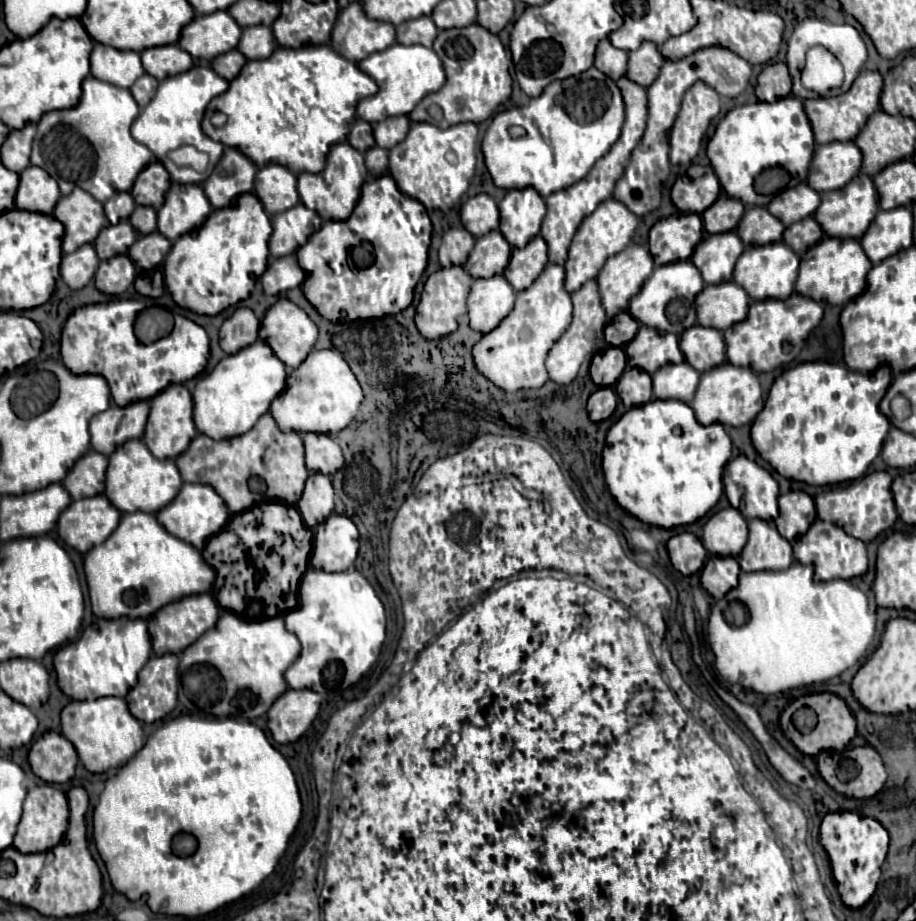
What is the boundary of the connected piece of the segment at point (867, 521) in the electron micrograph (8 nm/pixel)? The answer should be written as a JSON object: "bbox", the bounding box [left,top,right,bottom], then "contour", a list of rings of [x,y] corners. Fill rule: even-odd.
{"bbox":[816,471,898,543],"contour":[[[882,471],[882,473],[870,473],[862,479],[856,479],[846,487],[840,487],[840,489],[834,489],[834,491],[828,491],[828,493],[820,493],[816,497],[818,517],[822,521],[836,523],[848,535],[868,543],[876,535],[886,531],[888,527],[892,527],[894,521],[898,519],[890,485],[892,485],[892,477],[886,471]]]}

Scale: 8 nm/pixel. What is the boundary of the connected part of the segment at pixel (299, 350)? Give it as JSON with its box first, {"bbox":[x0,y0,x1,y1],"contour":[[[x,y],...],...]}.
{"bbox":[260,299,318,369],"contour":[[[280,299],[274,307],[268,309],[268,313],[266,313],[264,321],[262,321],[262,327],[260,327],[260,339],[272,347],[272,351],[278,355],[278,359],[282,359],[282,363],[286,367],[296,369],[308,357],[308,353],[312,351],[312,347],[314,347],[314,343],[318,339],[318,327],[292,301]]]}

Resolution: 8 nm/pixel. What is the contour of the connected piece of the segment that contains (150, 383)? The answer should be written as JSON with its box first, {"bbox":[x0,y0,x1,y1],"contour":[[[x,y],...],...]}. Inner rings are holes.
{"bbox":[60,299,210,407],"contour":[[[118,299],[118,301],[108,301],[108,303],[86,305],[86,307],[76,309],[68,317],[68,321],[62,329],[60,353],[62,353],[64,365],[74,373],[98,373],[98,375],[106,377],[110,391],[112,391],[112,399],[120,407],[126,407],[134,401],[152,399],[154,395],[164,391],[170,383],[184,383],[184,381],[196,377],[206,367],[208,357],[210,357],[210,341],[208,341],[206,331],[182,315],[176,317],[176,325],[168,337],[164,337],[152,345],[142,345],[134,335],[134,319],[140,309],[142,309],[142,301],[136,301],[136,299]]]}

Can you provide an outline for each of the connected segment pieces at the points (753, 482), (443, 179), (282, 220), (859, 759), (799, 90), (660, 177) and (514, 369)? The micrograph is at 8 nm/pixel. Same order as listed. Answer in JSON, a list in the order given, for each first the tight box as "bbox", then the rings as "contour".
[{"bbox":[724,455,778,521],"contour":[[[744,455],[736,457],[734,461],[728,461],[724,467],[724,493],[734,509],[738,509],[746,519],[764,519],[764,521],[774,521],[778,517],[778,483],[776,479],[760,465],[754,461],[746,459]]]},{"bbox":[388,123,478,209],"contour":[[[412,123],[406,139],[388,151],[390,175],[398,183],[398,189],[412,199],[418,199],[426,209],[450,209],[470,187],[476,171],[476,141],[478,127],[474,123],[458,123],[448,129],[438,129],[430,123]]]},{"bbox":[270,203,322,257],"contour":[[[302,203],[284,211],[282,215],[272,217],[272,235],[270,235],[270,253],[274,257],[296,253],[308,237],[322,227],[322,219],[316,211],[310,211]]]},{"bbox":[818,745,886,799],"contour":[[[870,745],[866,747],[856,747],[856,749],[844,749],[840,753],[830,753],[824,751],[818,755],[818,771],[822,775],[822,779],[838,793],[846,795],[846,797],[854,797],[854,799],[866,799],[866,797],[874,797],[886,783],[886,771],[884,771],[884,763],[878,755],[876,749],[872,749]]]},{"bbox":[788,19,868,99],"contour":[[[804,19],[804,21],[800,21],[800,23],[796,25],[796,29],[794,29],[794,33],[792,33],[790,41],[788,41],[788,69],[790,69],[790,75],[792,75],[792,93],[794,93],[796,97],[800,97],[800,99],[812,99],[812,97],[816,97],[816,93],[804,89],[802,83],[800,83],[800,71],[802,71],[802,67],[804,67],[804,55],[806,55],[806,51],[808,51],[810,47],[814,47],[814,45],[824,45],[828,51],[832,51],[832,53],[838,57],[838,61],[840,61],[842,67],[844,67],[845,77],[843,85],[840,89],[834,89],[830,95],[846,93],[846,91],[850,89],[850,85],[854,83],[856,75],[860,73],[862,65],[864,65],[866,59],[868,59],[866,45],[864,45],[860,33],[858,33],[852,25],[846,25],[846,23],[844,23],[844,25],[836,25],[836,23],[820,21],[820,19]]]},{"bbox":[614,47,752,217],"contour":[[[706,47],[706,49],[694,51],[692,55],[678,59],[678,61],[664,61],[658,79],[648,87],[648,127],[646,127],[638,147],[632,151],[632,157],[630,157],[630,163],[624,171],[624,175],[618,179],[618,183],[614,187],[614,199],[624,203],[638,217],[658,209],[660,199],[662,199],[662,187],[670,175],[668,135],[670,135],[674,119],[680,111],[680,101],[682,101],[684,91],[692,83],[704,81],[706,85],[716,89],[720,95],[738,97],[746,89],[750,75],[752,75],[750,63],[724,47]]]},{"bbox":[472,263,572,393],"contour":[[[548,263],[538,279],[516,295],[512,313],[472,349],[478,371],[500,389],[514,393],[518,389],[538,389],[548,381],[544,367],[550,347],[562,337],[572,323],[572,301],[564,289],[564,267]]]}]

